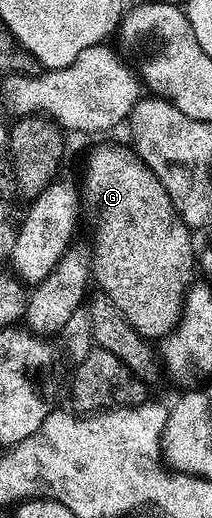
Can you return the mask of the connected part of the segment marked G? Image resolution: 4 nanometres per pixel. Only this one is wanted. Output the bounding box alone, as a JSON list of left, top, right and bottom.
[80,146,196,340]

